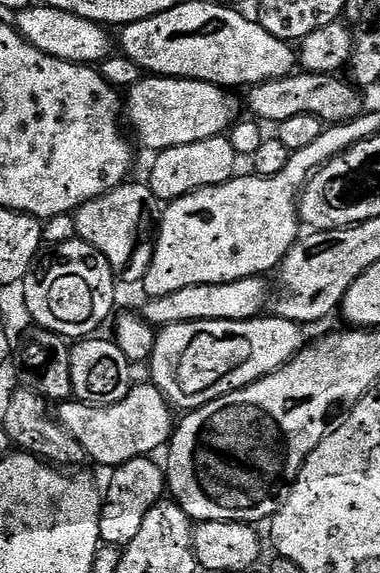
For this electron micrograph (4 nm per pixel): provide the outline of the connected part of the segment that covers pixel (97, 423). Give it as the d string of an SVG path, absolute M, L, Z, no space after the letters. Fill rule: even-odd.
M149 382L146 383L140 384L139 387L138 384L131 386L129 393L110 407L94 407L91 403L77 401L57 404L56 418L58 423L84 449L87 460L95 459L100 466L113 469L133 459L153 456L155 454L153 451L160 450L159 452L161 452L169 444L170 436L176 426L175 416L170 416L172 408L166 402L166 398L158 392L157 387Z

